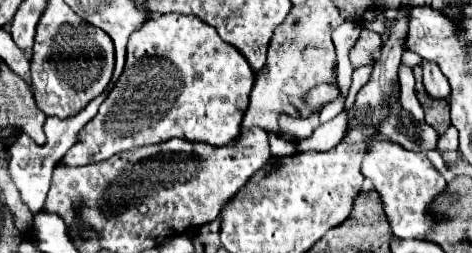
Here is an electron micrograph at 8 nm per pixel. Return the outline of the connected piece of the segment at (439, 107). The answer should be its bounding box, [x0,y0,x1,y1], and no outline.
[413,67,451,135]

